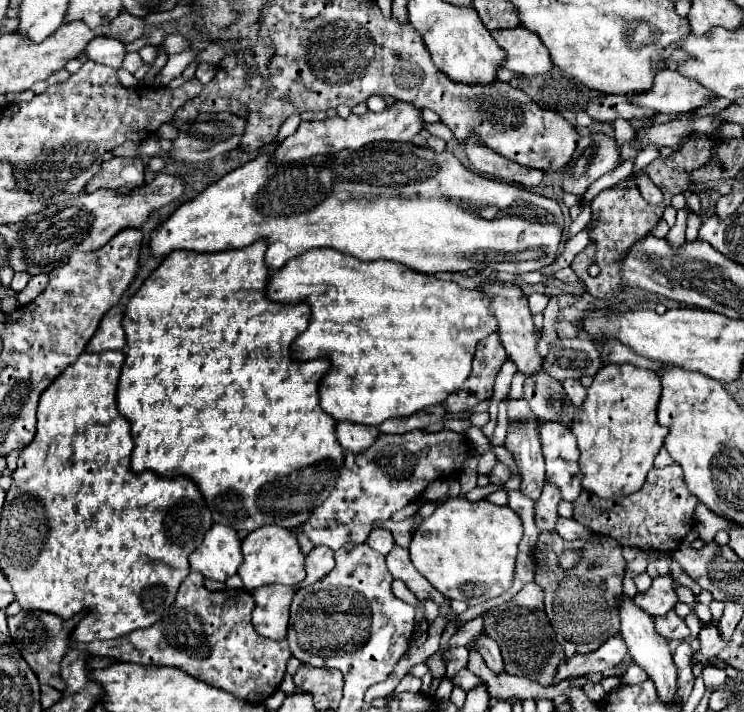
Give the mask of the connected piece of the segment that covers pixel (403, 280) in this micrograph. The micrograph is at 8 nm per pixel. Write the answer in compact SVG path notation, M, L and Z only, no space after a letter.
M309 250L309 254L301 254L301 258L295 258L293 262L289 262L289 266L283 266L281 270L271 272L267 296L277 300L277 302L289 302L289 304L307 302L307 304L311 304L311 322L309 322L307 332L303 332L297 338L297 342L293 342L293 358L297 356L301 360L309 360L309 358L317 358L317 354L329 354L331 368L319 386L321 408L329 416L333 416L335 420L349 420L349 422L359 422L359 424L379 426L381 422L385 422L389 418L407 418L407 416L411 416L423 408L443 404L447 400L447 396L457 392L461 388L461 384L469 378L471 360L473 360L477 344L481 340L481 330L497 332L497 320L489 312L491 298L483 290L463 288L463 286L449 282L449 280L439 280L435 276L417 274L415 270L409 270L407 266L401 266L397 262L369 262L369 264L367 262L365 264L353 262L353 258L345 258L345 254L337 254L335 250Z

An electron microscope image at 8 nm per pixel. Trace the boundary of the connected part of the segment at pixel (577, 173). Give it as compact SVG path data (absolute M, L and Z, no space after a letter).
M589 134L577 144L569 162L569 192L583 196L589 184L609 174L619 164L617 138L611 134Z

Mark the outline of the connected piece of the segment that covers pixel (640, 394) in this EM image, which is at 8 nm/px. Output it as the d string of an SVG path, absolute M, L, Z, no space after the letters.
M607 364L595 374L593 384L587 390L587 398L579 406L579 414L575 414L577 422L573 422L571 426L571 432L577 438L577 446L581 452L579 470L583 474L581 486L585 490L591 490L599 498L613 498L637 492L643 486L645 476L653 468L653 460L667 436L667 430L657 422L659 398L661 378L651 370L635 368L631 364Z

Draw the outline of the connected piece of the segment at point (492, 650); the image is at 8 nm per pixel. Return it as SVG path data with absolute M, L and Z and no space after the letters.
M479 634L477 638L479 638L479 654L485 658L487 666L493 672L503 672L503 660L501 660L501 652L499 652L497 642L485 634Z

